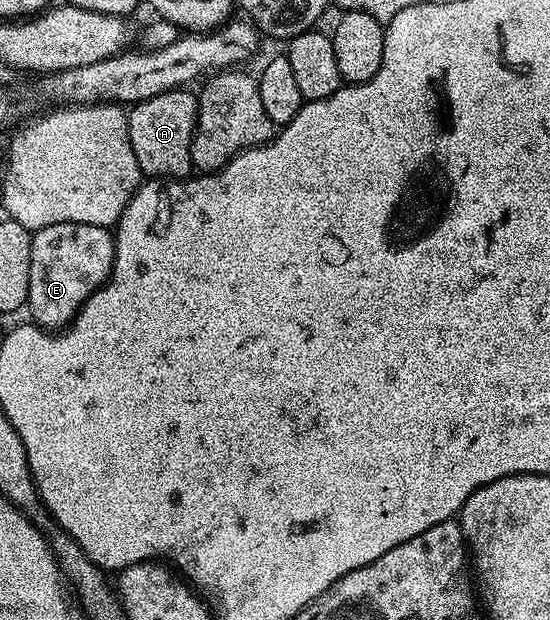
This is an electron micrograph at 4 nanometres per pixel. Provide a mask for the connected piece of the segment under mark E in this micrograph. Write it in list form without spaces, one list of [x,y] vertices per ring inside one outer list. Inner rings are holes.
[[[58,222],[32,233],[30,246],[30,294],[26,305],[31,319],[45,330],[60,330],[72,323],[83,304],[104,287],[112,272],[116,237],[102,226],[86,226],[78,222]]]

